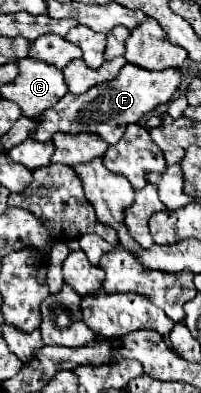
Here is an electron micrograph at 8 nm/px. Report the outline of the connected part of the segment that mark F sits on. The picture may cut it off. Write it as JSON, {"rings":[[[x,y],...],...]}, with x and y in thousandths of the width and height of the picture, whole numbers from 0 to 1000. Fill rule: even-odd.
{"rings":[[[622,163],[612,183],[552,214],[483,214],[413,239],[333,239],[274,275],[214,285],[194,295],[194,331],[154,341],[174,356],[244,356],[274,336],[473,336],[512,346],[542,366],[602,356],[622,321],[692,310],[731,285],[781,275],[791,265],[831,265],[861,234],[900,219],[910,188],[891,173],[831,173],[801,183],[741,183],[672,163]]]}

